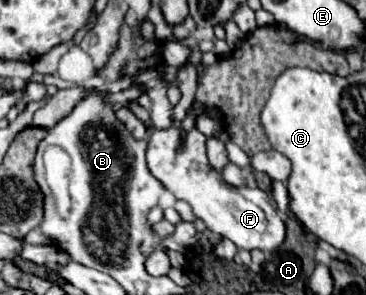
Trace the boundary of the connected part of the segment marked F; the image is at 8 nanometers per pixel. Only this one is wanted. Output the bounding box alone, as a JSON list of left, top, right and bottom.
[147,126,287,252]

